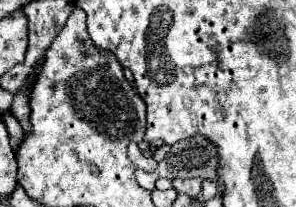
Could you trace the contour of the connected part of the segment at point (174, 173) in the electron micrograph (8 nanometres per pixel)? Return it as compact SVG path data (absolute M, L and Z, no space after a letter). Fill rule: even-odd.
M200 135L188 137L184 141L178 141L170 147L170 151L164 155L156 171L145 172L141 169L135 170L137 183L144 189L152 191L155 189L156 179L188 179L188 177L200 177L200 179L216 179L216 147L206 141Z

